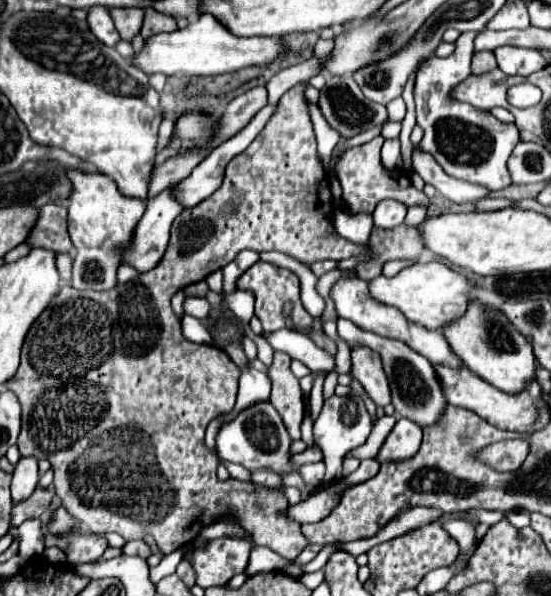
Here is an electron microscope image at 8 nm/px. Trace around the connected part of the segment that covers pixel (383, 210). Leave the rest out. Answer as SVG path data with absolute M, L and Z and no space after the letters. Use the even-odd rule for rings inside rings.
M381 201L379 207L375 207L373 211L373 221L375 227L379 229L395 229L397 225L403 223L407 213L407 207L403 207L403 203L395 203L395 201Z

